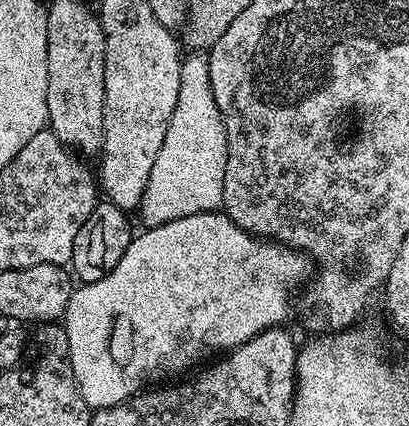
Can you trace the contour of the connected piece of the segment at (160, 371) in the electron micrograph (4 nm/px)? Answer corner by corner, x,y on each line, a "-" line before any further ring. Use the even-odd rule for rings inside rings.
219,211
181,217
140,232
109,274
96,283
76,286
69,297
65,326
73,377
81,397
92,409
112,407
138,395
145,385
159,385
190,372
199,351
226,353
265,329
286,324
293,315
291,294
313,275
310,255
250,235

